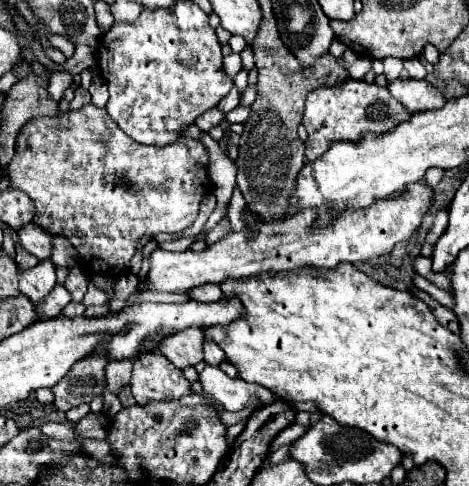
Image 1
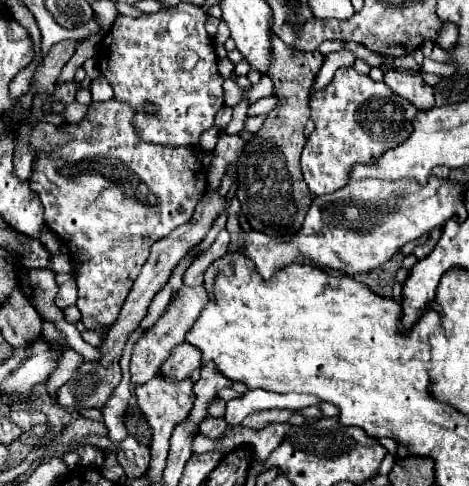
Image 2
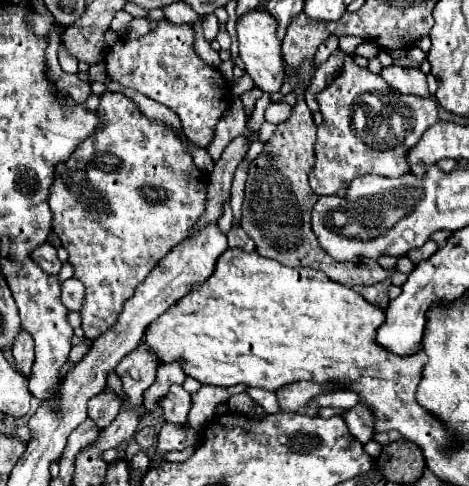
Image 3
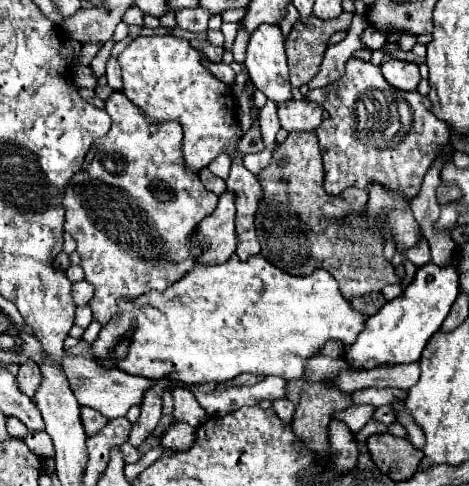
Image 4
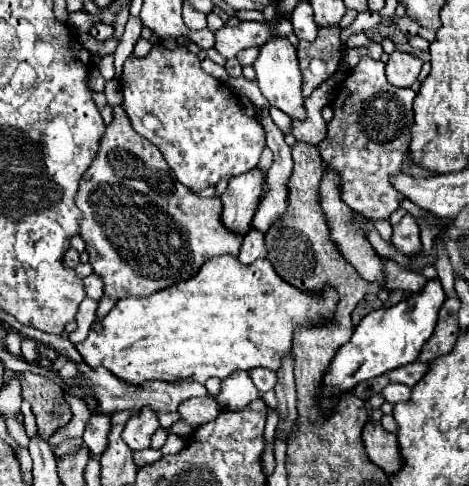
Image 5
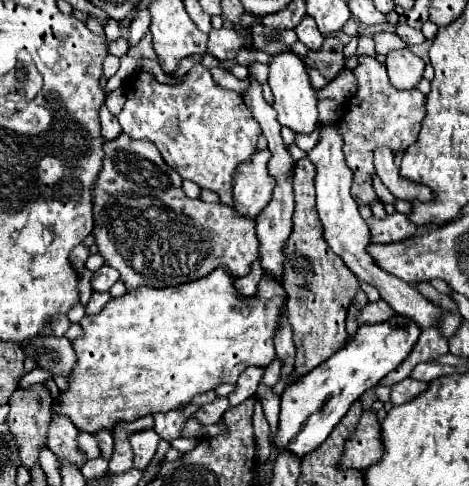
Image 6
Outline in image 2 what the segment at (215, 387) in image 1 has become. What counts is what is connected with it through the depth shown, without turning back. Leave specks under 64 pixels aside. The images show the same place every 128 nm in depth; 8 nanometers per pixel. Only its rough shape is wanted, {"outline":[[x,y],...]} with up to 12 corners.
{"outline":[[262,388],[226,402],[226,422],[272,408],[300,410],[322,402],[316,396],[276,394]]}

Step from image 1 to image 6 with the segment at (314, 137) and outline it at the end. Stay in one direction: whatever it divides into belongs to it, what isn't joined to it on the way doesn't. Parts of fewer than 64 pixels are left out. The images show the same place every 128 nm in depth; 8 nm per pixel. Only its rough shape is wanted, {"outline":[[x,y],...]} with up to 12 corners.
{"outline":[[360,56],[356,94],[338,130],[352,198],[380,202],[372,152],[416,142],[424,94],[396,90],[386,66]]}

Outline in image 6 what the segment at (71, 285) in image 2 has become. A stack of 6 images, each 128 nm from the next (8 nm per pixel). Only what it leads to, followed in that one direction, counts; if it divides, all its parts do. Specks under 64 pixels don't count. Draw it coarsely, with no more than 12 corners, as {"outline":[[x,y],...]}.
{"outline":[[112,266],[92,274],[94,292],[108,292],[120,274]]}

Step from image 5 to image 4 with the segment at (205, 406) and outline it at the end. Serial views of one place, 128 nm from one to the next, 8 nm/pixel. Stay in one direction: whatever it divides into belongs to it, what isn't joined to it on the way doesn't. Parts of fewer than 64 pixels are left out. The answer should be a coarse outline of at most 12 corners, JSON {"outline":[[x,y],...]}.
{"outline":[[174,388],[174,420],[200,426],[206,410],[186,388]]}

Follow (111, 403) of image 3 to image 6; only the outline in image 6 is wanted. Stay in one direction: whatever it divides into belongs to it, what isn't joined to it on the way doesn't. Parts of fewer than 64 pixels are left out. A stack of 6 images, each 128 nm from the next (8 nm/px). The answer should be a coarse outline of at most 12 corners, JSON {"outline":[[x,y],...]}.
{"outline":[[108,430],[96,432],[100,456],[110,460],[114,450],[112,434]]}

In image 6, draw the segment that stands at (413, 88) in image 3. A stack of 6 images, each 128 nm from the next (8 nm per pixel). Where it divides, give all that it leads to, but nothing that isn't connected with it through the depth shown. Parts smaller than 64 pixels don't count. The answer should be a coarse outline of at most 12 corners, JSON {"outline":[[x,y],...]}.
{"outline":[[410,50],[386,56],[390,84],[410,90],[422,80],[424,60]]}

